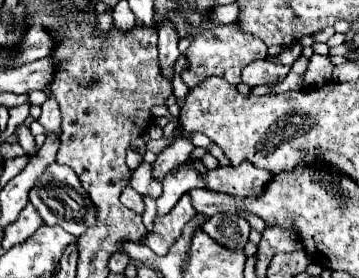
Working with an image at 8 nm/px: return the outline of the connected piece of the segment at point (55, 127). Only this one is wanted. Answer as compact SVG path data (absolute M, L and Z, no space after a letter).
M45 86L43 88L47 100L43 102L43 114L39 118L39 122L45 126L45 134L47 132L59 132L59 126L61 126L61 110L59 110L59 104L55 100L55 96L51 94L51 88Z

